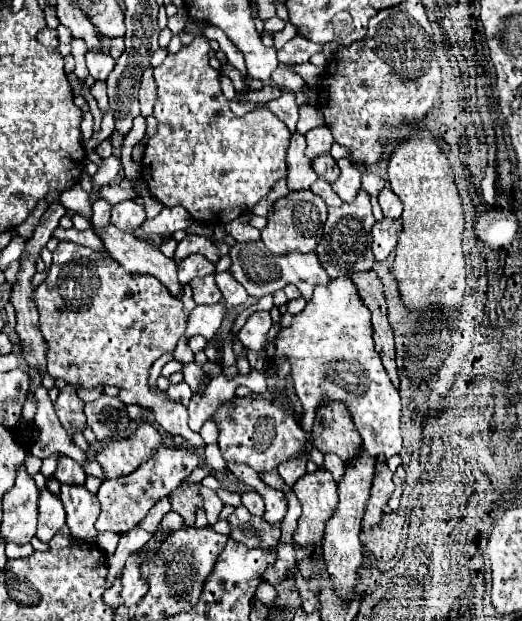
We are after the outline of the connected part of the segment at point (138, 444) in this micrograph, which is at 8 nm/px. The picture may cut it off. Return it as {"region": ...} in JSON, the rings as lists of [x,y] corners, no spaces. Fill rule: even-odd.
{"region":[[[139,423],[137,431],[127,439],[119,439],[115,443],[105,443],[103,447],[99,447],[95,459],[103,467],[105,479],[123,477],[143,465],[161,441],[163,439],[153,425]]]}

